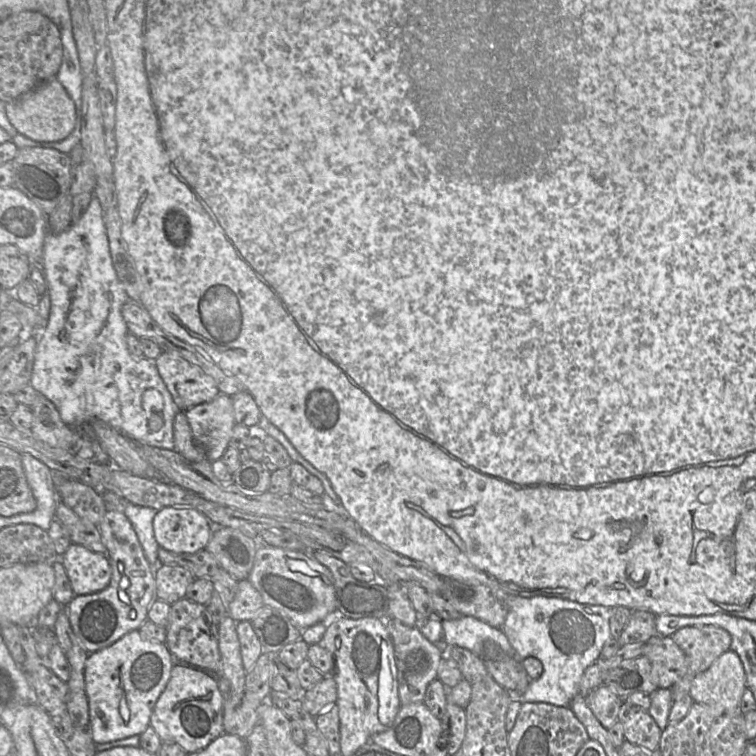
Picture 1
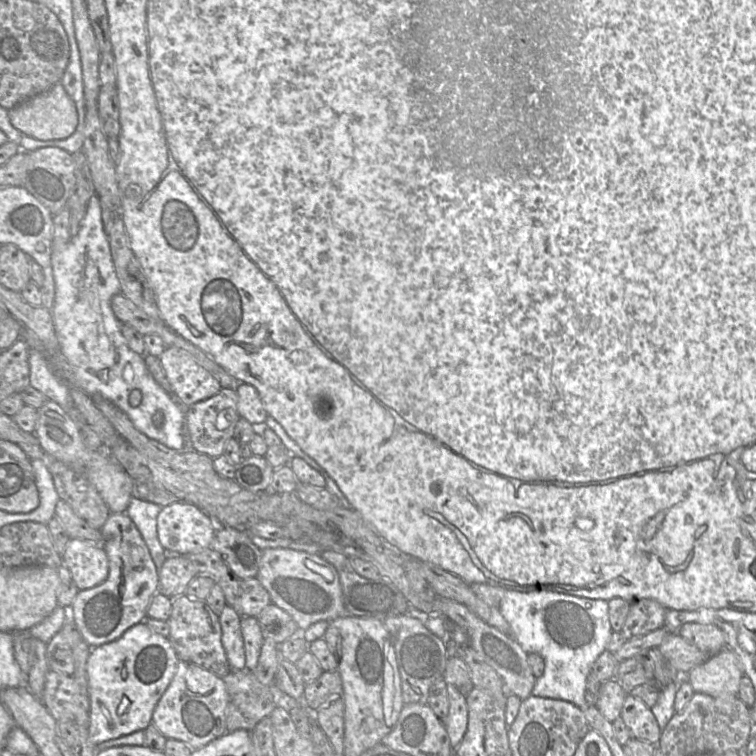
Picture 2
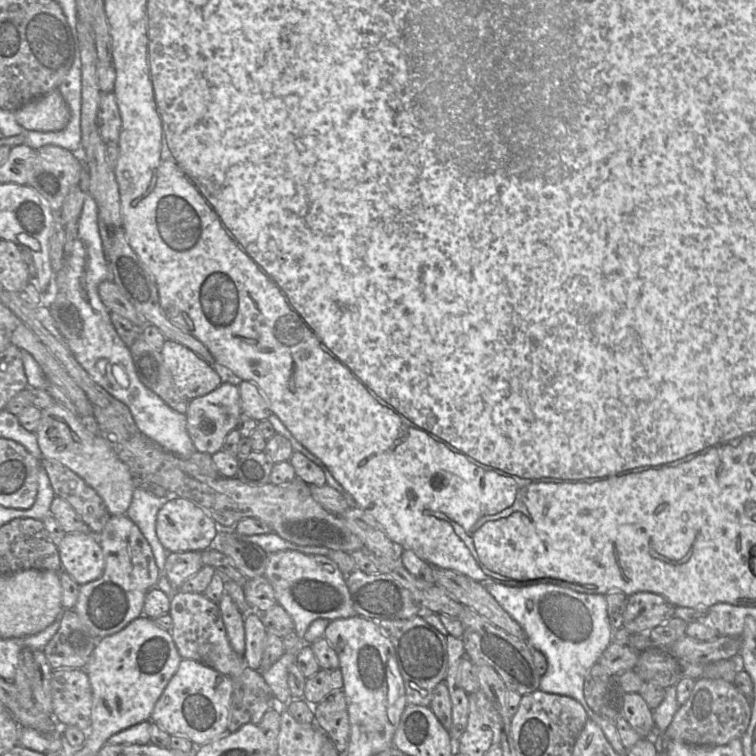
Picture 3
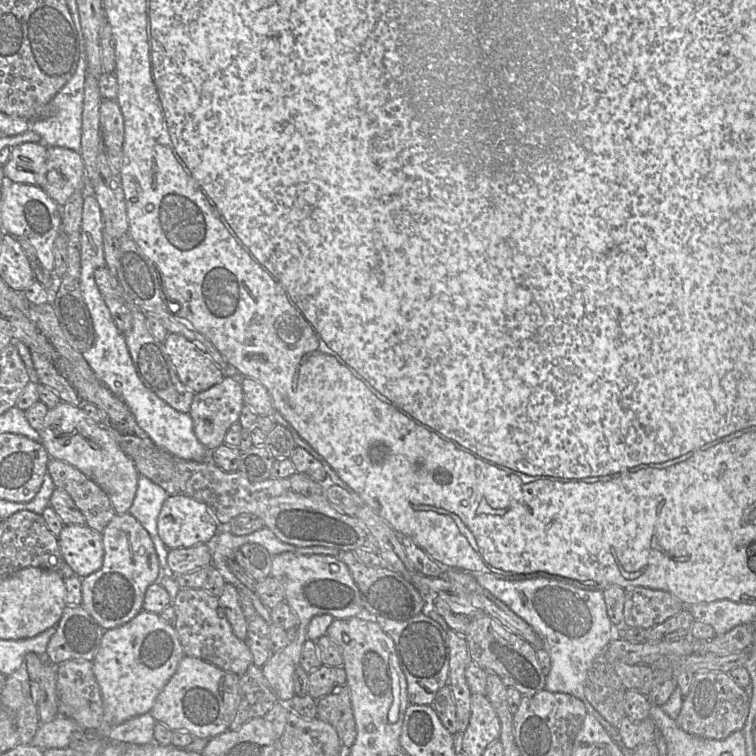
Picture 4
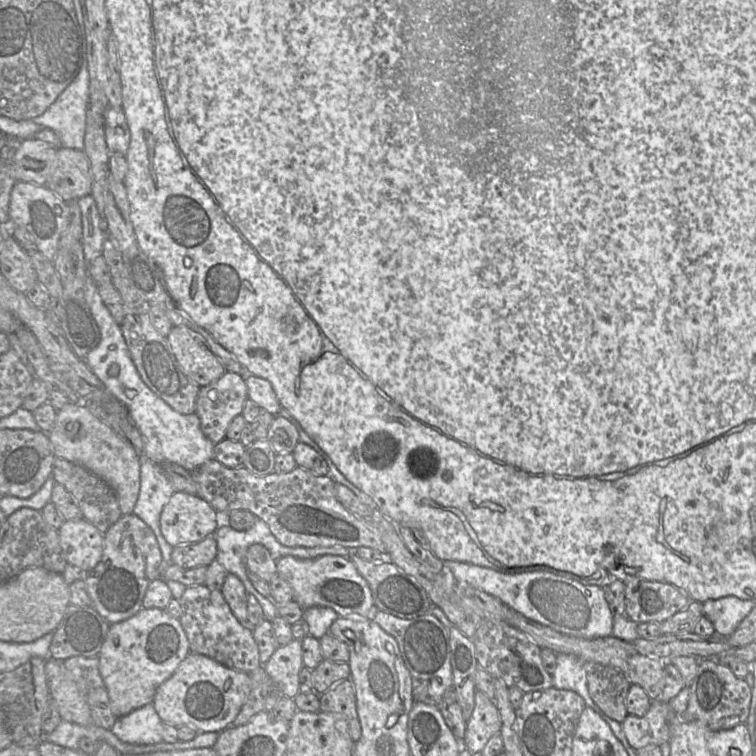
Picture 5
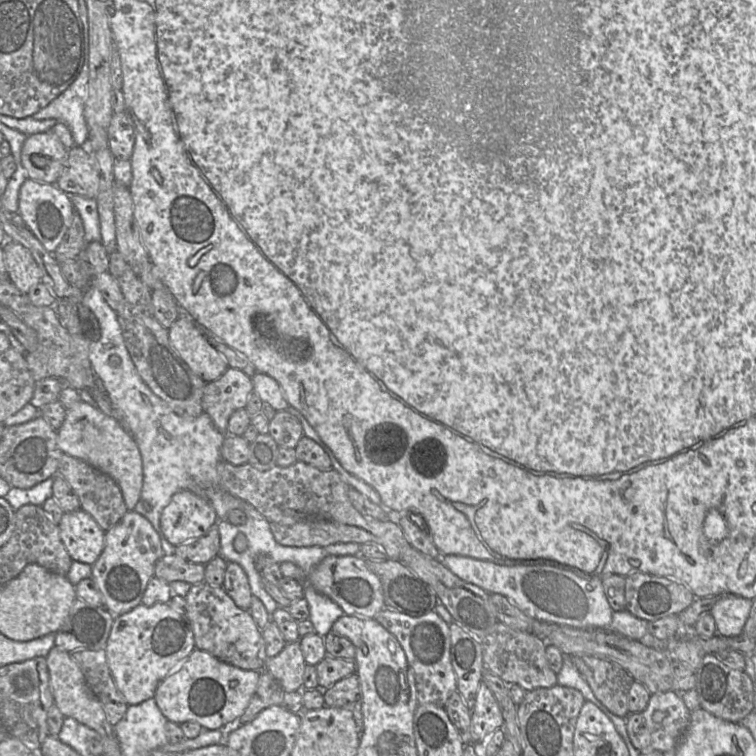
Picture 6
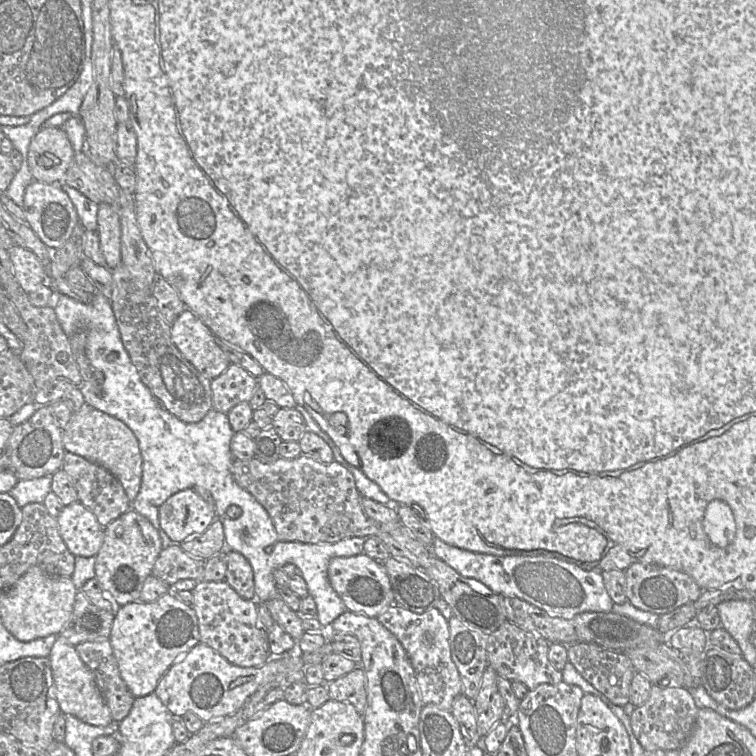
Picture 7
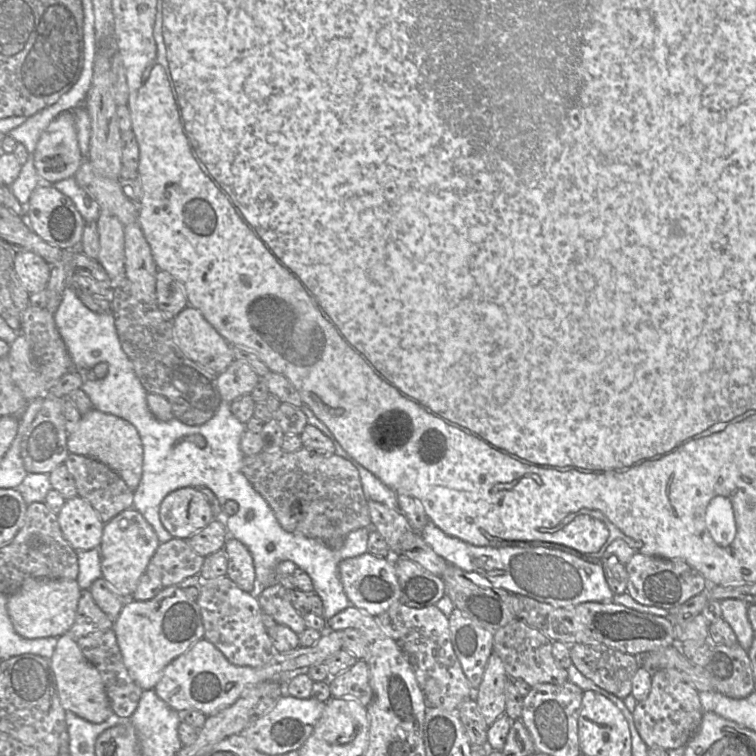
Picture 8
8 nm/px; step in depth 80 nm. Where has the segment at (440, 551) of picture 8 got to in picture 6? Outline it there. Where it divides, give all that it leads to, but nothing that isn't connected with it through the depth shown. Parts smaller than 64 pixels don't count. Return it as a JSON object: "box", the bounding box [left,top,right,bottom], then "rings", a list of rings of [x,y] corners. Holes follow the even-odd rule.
{"box":[436,554,614,629],"rings":[[[439,554],[436,560],[463,581],[488,593],[507,597],[520,610],[539,621],[578,629],[607,629],[611,626],[614,611],[608,603],[600,578],[586,579],[573,571],[552,566],[504,566],[460,555]]]}

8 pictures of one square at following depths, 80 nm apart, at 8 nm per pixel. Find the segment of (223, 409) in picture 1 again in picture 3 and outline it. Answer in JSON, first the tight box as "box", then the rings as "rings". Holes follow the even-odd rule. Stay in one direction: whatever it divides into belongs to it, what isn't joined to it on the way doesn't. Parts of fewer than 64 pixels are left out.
{"box":[185,380,242,455],"rings":[[[225,380],[212,392],[190,400],[185,413],[187,432],[197,451],[213,455],[222,450],[226,436],[237,427],[242,413],[238,383],[237,380]]]}

